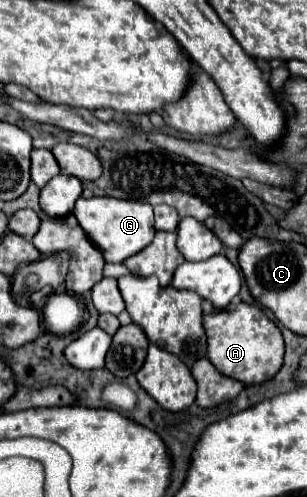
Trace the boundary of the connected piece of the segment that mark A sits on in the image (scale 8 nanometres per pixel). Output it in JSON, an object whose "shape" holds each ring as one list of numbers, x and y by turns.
{"shape":[[237,301,227,309,207,313,203,327,207,333,207,357,223,375,239,379,245,385,255,385,273,379,281,369,285,353,283,335,259,307]]}

